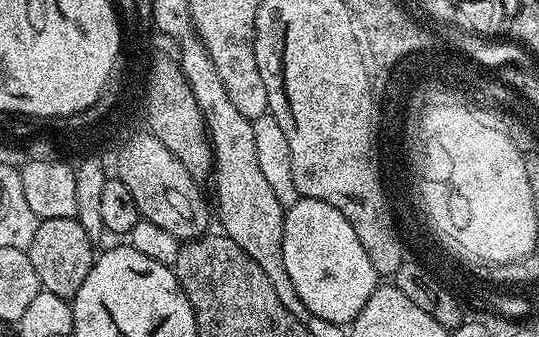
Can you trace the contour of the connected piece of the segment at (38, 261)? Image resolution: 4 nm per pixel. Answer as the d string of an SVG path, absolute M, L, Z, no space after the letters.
M76 217L41 219L36 227L36 235L32 235L28 252L39 286L52 291L52 295L73 299L76 291L80 291L84 279L88 279L88 271L92 271L96 245Z

